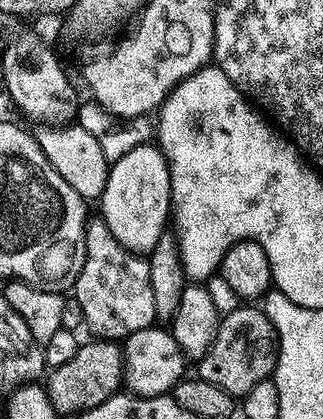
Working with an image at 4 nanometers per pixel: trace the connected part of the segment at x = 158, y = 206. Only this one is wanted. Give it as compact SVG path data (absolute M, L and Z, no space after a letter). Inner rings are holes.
M146 143L140 144L134 150L130 150L130 154L118 158L109 167L108 181L98 201L98 207L100 207L99 215L106 222L110 234L114 234L114 238L118 238L121 246L130 252L148 254L152 251L155 243L158 242L159 236L166 231L164 223L167 220L169 223L171 202L172 183L168 173L168 162L165 160L164 153L160 151L159 147Z

